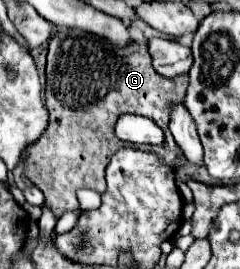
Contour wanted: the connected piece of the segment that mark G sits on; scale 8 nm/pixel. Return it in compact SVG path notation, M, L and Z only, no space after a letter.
M67 27L57 29L49 39L47 53L45 105L49 109L49 127L27 147L27 157L23 161L25 177L45 195L43 205L59 219L65 211L79 209L75 197L77 189L87 187L97 193L105 191L105 169L109 159L129 145L113 133L113 125L121 113L151 117L165 131L163 145L135 145L137 149L157 153L174 172L185 165L183 152L167 123L171 103L183 101L187 85L187 73L169 79L153 69L147 43L133 41L129 47L117 49L97 35Z

